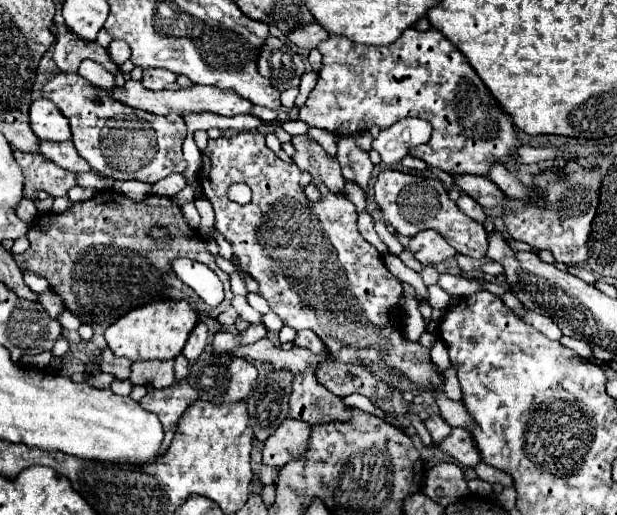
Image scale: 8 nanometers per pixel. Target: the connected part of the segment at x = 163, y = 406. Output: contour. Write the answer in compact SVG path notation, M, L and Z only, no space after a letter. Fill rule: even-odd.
M186 379L176 381L172 387L166 389L152 389L140 399L140 405L156 413L164 425L164 433L166 433L164 449L170 447L170 441L178 427L178 419L194 399L196 399L196 389L192 389Z

